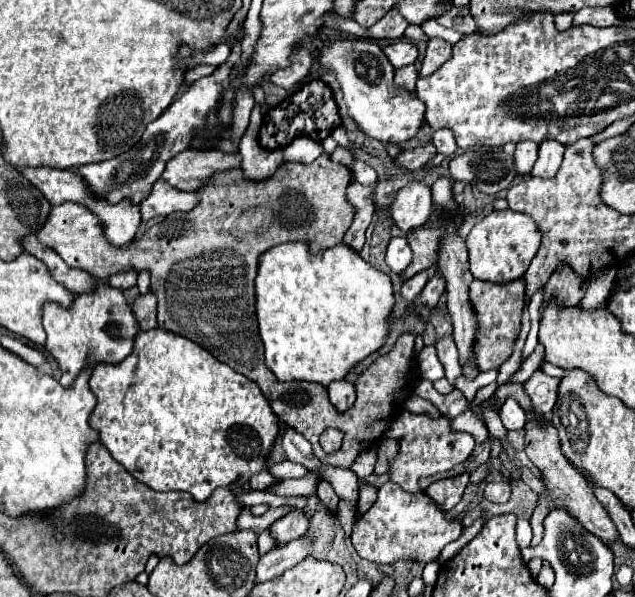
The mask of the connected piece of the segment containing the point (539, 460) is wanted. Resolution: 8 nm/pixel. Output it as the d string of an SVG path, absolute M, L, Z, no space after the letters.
M503 385L503 387L498 387L493 396L486 400L487 407L491 407L493 411L499 414L500 408L507 398L507 395L519 399L521 407L527 411L525 453L527 453L527 457L531 459L531 463L543 473L543 485L545 485L547 491L549 491L545 496L538 497L537 506L530 520L533 531L531 547L537 546L543 538L543 519L545 519L549 510L559 506L569 509L569 513L571 513L589 533L597 535L603 543L619 541L617 529L615 529L615 525L613 525L609 513L605 511L605 507L603 507L603 505L597 501L597 497L593 495L593 489L589 487L587 479L585 479L573 465L569 465L569 461L567 461L565 455L561 453L561 449L559 449L559 437L557 437L557 431L555 431L553 425L551 425L551 417L547 417L547 415L535 411L535 407L533 407L529 395L525 395L523 385Z

